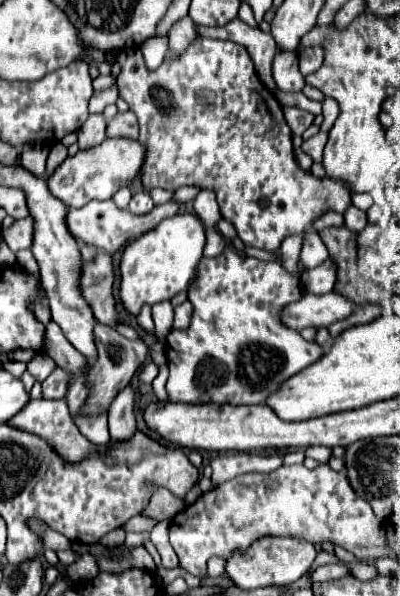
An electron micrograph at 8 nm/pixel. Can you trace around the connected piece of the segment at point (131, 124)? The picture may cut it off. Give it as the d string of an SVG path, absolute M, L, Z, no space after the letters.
M125 112L125 114L117 114L109 124L107 124L107 136L109 138L131 138L135 140L139 132L137 120L133 112Z

